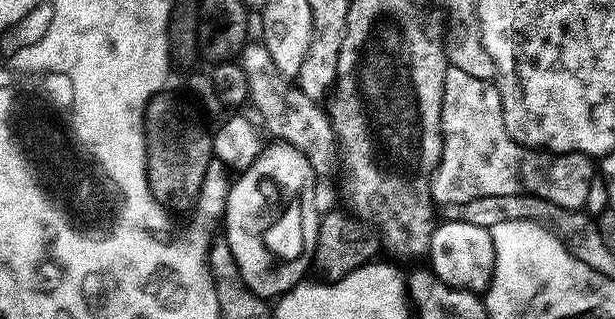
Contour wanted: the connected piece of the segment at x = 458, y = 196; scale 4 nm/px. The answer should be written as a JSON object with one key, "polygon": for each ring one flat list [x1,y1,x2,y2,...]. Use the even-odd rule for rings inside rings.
{"polygon":[[445,67,440,133,444,135,444,149,440,155,440,164,432,175,432,199,437,205,465,204,474,202,474,198,486,198,490,194,522,192,529,196,546,198,546,202,554,202,563,208,580,210,585,207,584,203,592,192,593,157,581,152,554,153,528,148,524,144,519,144,514,138,510,138,502,114,499,87,482,78,474,78,474,74,466,74,466,70]]}

